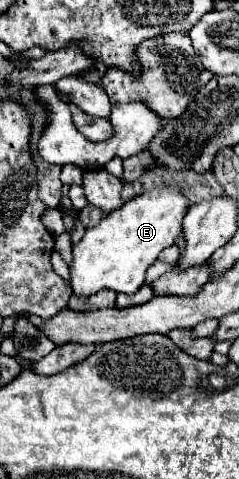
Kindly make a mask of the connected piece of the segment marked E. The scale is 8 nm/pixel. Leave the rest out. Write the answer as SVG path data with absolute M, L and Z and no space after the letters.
M164 185L130 199L118 211L104 217L96 227L86 229L82 241L72 247L72 291L76 295L92 295L100 289L134 293L144 283L144 273L156 261L158 253L182 237L182 219L188 207L190 201L178 185Z

